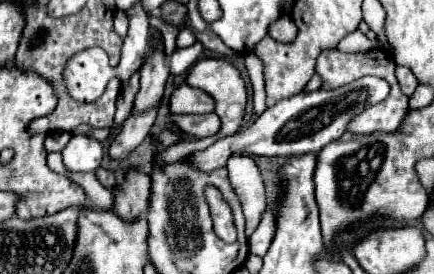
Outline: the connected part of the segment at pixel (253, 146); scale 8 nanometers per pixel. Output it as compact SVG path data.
M360 77L348 85L338 89L316 89L302 91L288 99L282 99L274 107L268 107L252 127L238 131L234 135L218 139L212 147L198 151L190 157L192 165L198 165L202 171L214 171L224 167L228 157L234 153L250 153L250 155L302 155L302 153L318 153L324 145L338 139L350 119L354 119L364 109L380 103L388 95L390 85L378 77Z

